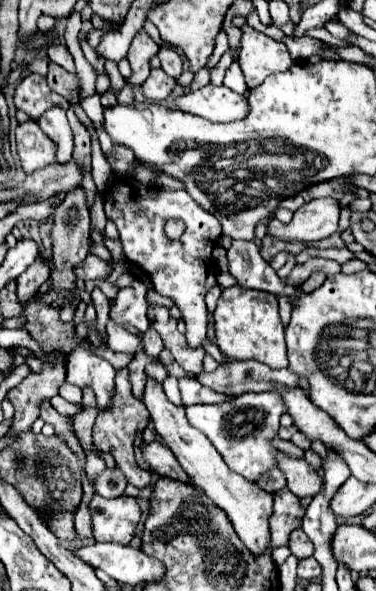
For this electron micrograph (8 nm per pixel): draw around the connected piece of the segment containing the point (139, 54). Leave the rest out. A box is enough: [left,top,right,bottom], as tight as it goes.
[128,28,160,86]

